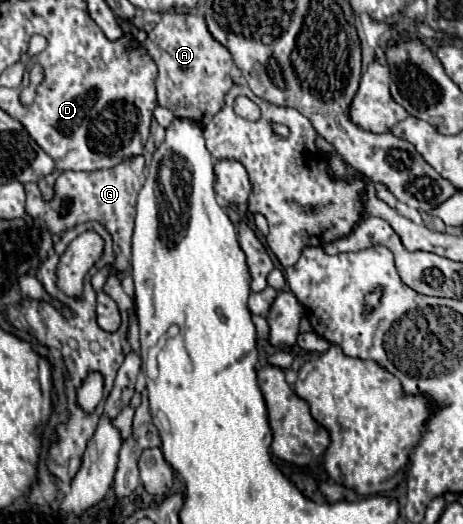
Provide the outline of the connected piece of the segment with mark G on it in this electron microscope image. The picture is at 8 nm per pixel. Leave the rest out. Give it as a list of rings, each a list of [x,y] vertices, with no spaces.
[[[134,156],[122,164],[96,170],[96,172],[62,172],[54,182],[54,198],[44,200],[38,184],[26,184],[26,212],[44,222],[52,236],[60,236],[84,222],[100,222],[114,240],[114,264],[116,272],[124,272],[130,266],[130,238],[134,228],[136,196],[144,184],[144,156]]]

